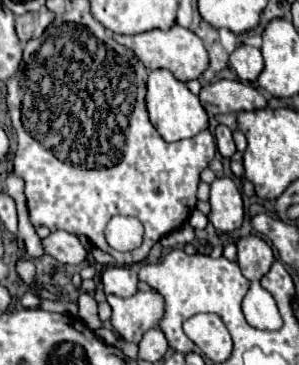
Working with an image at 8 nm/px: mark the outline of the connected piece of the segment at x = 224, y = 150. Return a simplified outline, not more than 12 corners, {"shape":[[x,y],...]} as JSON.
{"shape":[[219,125],[215,131],[217,149],[231,159],[237,149],[229,127]]}

